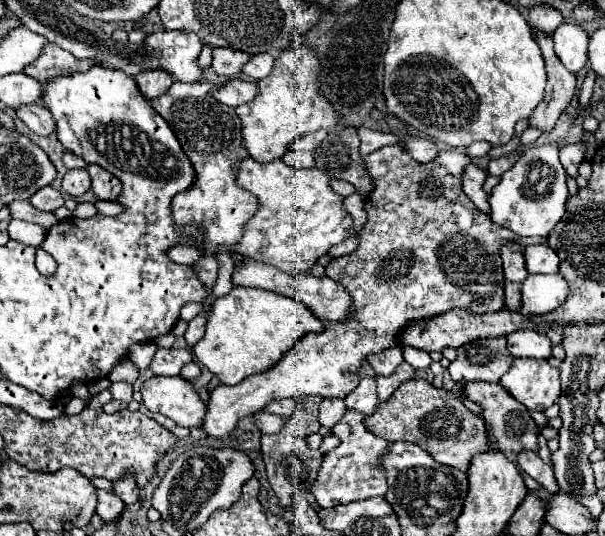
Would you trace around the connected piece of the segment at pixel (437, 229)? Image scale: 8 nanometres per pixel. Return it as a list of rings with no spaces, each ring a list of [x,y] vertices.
[[[387,145],[387,147],[381,147],[369,155],[363,157],[365,159],[365,167],[373,179],[373,185],[375,189],[371,191],[371,195],[365,199],[365,211],[367,211],[367,223],[365,227],[361,229],[359,233],[359,247],[345,255],[345,257],[337,257],[333,259],[329,265],[327,265],[327,277],[335,279],[337,283],[343,285],[343,289],[351,295],[351,309],[347,313],[347,317],[341,321],[341,323],[325,323],[325,329],[321,333],[309,333],[305,335],[275,367],[271,367],[269,371],[265,373],[259,373],[259,375],[251,375],[247,377],[245,381],[241,381],[239,385],[235,387],[227,387],[227,385],[219,385],[211,391],[209,395],[209,401],[207,401],[207,407],[209,407],[209,413],[203,421],[203,431],[213,437],[213,439],[225,439],[229,437],[235,427],[237,427],[237,421],[241,417],[247,417],[247,415],[253,415],[255,411],[263,409],[267,403],[275,401],[275,399],[283,399],[283,397],[297,397],[297,395],[321,395],[321,397],[341,397],[345,399],[357,385],[359,385],[359,377],[355,375],[361,361],[369,355],[369,353],[381,353],[383,349],[389,349],[389,347],[397,347],[397,335],[411,323],[415,321],[423,321],[423,319],[431,319],[431,317],[437,317],[441,313],[447,313],[451,309],[471,309],[471,311],[477,311],[477,313],[487,313],[487,311],[499,311],[505,303],[505,291],[503,291],[503,267],[501,267],[501,255],[499,255],[499,249],[501,245],[509,243],[509,241],[521,241],[523,247],[527,245],[533,245],[533,243],[545,243],[545,239],[539,239],[539,237],[523,237],[519,239],[515,233],[511,233],[509,229],[503,229],[499,225],[495,225],[485,213],[481,213],[473,203],[471,199],[463,193],[463,185],[461,185],[461,175],[463,175],[463,169],[471,163],[471,157],[461,153],[461,151],[443,151],[439,159],[433,159],[429,163],[417,163],[415,159],[411,159],[401,145]]]

